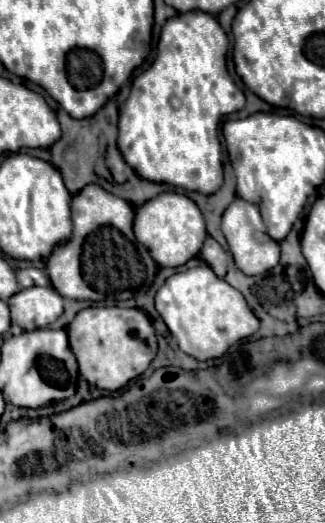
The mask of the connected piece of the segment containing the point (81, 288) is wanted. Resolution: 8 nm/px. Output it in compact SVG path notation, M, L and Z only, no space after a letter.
M88 184L86 188L82 188L72 198L70 208L72 208L72 222L74 222L72 238L66 244L56 246L50 254L50 258L46 260L46 272L48 272L50 282L56 288L56 292L60 292L60 296L64 296L64 298L94 300L94 302L106 300L106 298L128 300L128 298L136 296L138 292L146 292L154 282L158 264L150 258L148 250L138 244L138 240L132 232L134 208L124 198L110 194L108 190L104 190L98 184Z

